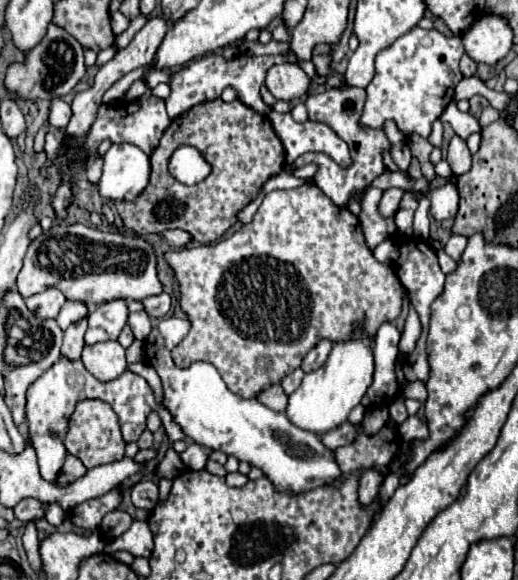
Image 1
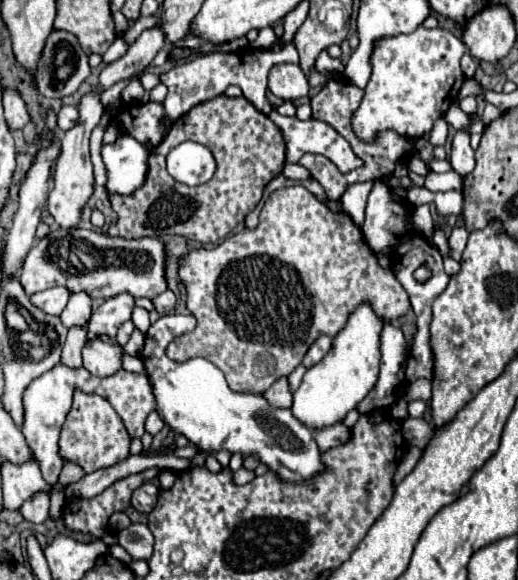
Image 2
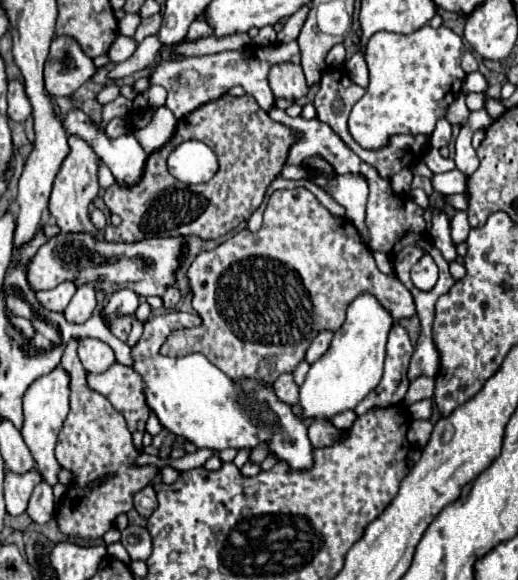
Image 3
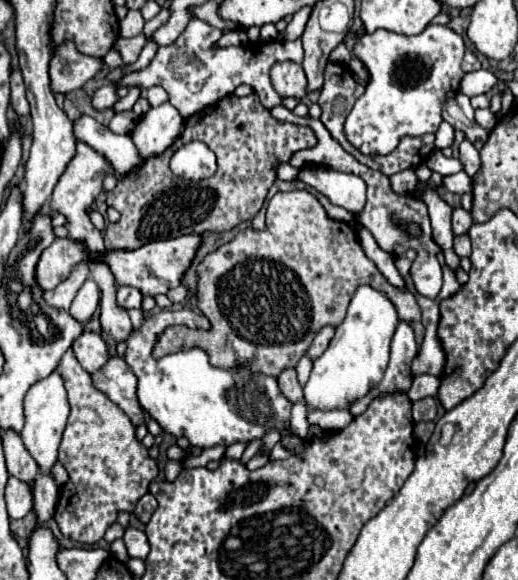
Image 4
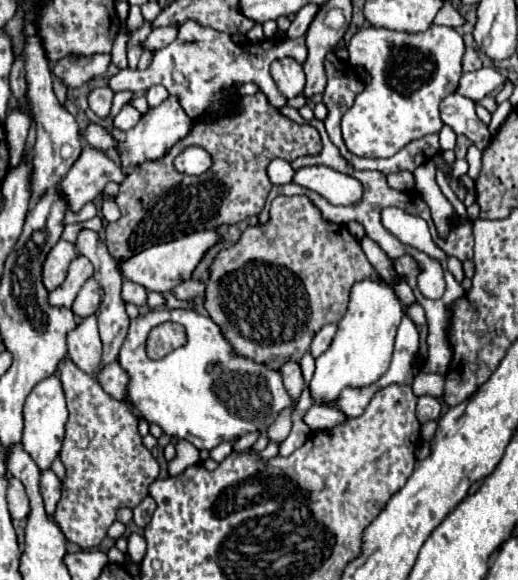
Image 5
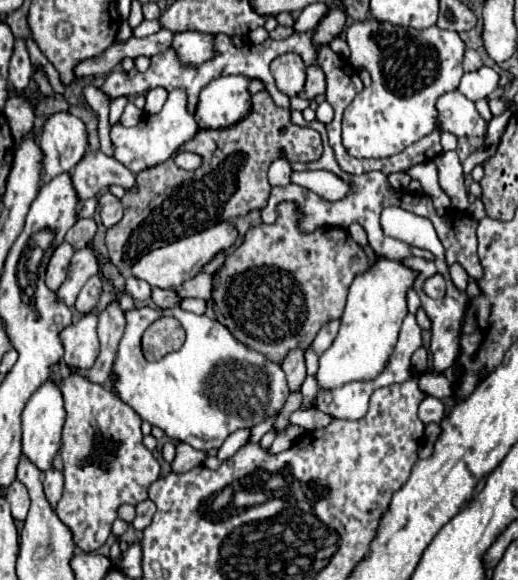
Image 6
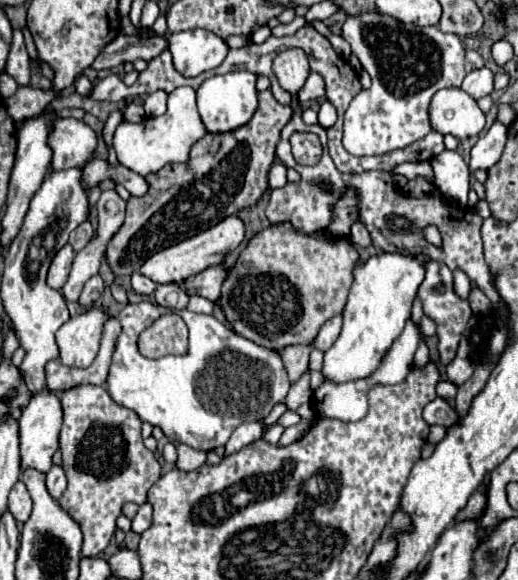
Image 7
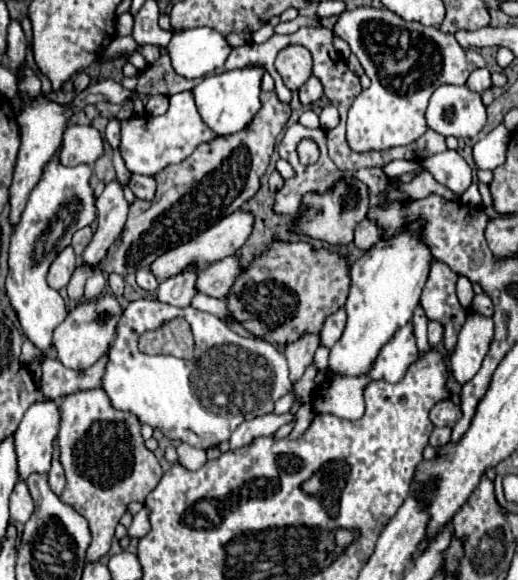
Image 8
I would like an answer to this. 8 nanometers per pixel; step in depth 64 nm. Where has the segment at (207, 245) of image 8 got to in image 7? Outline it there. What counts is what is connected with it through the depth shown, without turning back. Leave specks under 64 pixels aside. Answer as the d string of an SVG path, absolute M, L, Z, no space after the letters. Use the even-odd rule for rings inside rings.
M228 216L222 222L218 222L216 226L208 228L180 244L174 244L172 248L164 248L164 252L156 252L156 256L152 256L144 262L144 268L140 268L140 272L144 276L152 278L156 284L182 282L194 274L202 272L208 266L220 264L226 258L226 254L234 252L242 244L244 236L246 236L246 224L238 216Z

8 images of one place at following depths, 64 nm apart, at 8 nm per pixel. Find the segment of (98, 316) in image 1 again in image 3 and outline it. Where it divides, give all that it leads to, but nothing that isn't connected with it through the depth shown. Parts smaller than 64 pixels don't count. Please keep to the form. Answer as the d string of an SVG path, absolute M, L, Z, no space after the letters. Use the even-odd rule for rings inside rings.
M124 288L124 290L118 290L114 294L110 294L108 298L108 304L102 308L102 316L116 316L116 314L128 314L132 316L138 308L138 294Z

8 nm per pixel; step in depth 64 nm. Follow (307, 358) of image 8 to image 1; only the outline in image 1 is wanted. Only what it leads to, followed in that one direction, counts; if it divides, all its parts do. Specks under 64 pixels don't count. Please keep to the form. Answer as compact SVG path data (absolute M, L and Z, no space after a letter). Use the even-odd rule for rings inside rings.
M272 384L270 388L266 388L266 390L258 396L258 400L260 400L264 406L268 406L268 408L272 408L272 410L276 410L276 412L284 412L286 406L288 406L288 396L286 396L286 392L284 392L284 388L282 388L280 384Z

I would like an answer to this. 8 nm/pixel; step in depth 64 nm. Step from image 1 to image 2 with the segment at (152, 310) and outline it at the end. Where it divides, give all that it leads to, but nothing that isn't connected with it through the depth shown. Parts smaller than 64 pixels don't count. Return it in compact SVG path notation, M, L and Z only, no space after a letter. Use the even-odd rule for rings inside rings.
M166 290L166 292L162 292L160 296L156 296L152 302L154 302L154 308L156 308L160 314L168 314L168 312L174 310L176 296L174 296L172 290Z

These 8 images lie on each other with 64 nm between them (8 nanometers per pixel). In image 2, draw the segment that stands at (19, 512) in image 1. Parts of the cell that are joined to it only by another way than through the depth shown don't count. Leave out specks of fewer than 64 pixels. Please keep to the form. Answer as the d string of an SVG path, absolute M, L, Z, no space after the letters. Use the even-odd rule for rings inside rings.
M36 492L22 508L20 508L22 516L30 522L42 524L48 520L50 516L50 494L48 492Z

